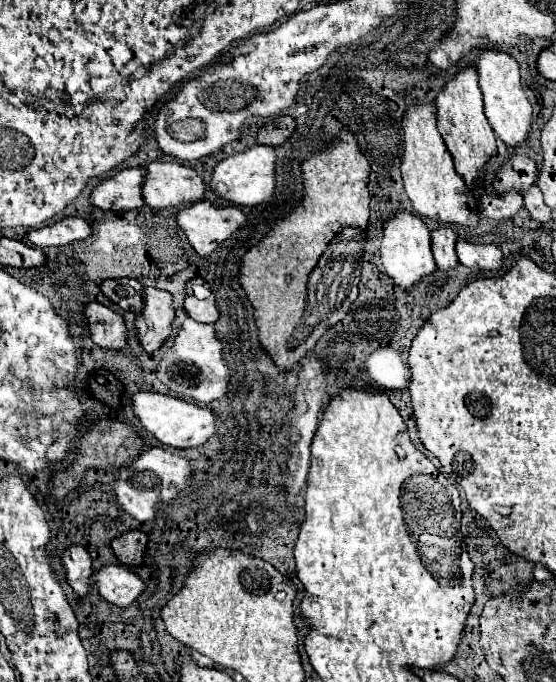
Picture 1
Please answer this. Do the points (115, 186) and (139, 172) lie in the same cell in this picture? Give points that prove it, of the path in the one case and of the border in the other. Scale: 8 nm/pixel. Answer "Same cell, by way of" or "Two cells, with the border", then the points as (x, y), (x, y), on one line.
Same cell, by way of (126, 182)

